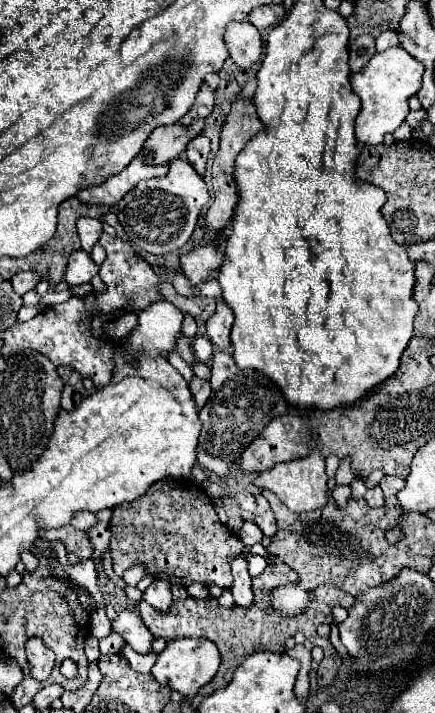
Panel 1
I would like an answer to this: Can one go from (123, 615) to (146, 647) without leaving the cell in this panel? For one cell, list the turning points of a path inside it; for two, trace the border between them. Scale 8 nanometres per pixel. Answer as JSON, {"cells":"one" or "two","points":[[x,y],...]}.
{"cells":"one","points":[[135,632]]}

